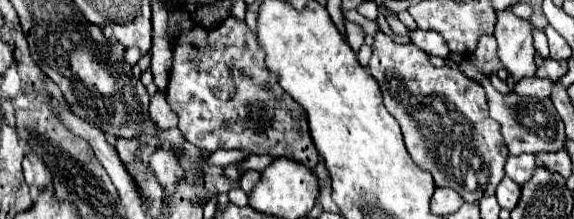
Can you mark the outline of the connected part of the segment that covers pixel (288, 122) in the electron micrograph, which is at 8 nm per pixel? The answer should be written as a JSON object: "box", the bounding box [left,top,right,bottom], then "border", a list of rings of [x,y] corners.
{"box":[166,17,318,171],"border":[[[228,17],[214,29],[204,29],[202,25],[182,29],[174,47],[174,63],[166,99],[180,119],[178,129],[188,137],[188,141],[208,153],[218,149],[242,149],[252,155],[286,157],[306,165],[310,171],[318,165],[318,151],[312,143],[304,109],[300,109],[300,105],[296,105],[296,101],[282,91],[276,75],[266,69],[264,51],[256,45],[256,35],[244,21]]]}

